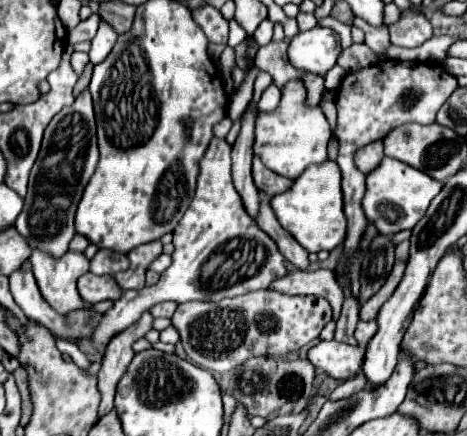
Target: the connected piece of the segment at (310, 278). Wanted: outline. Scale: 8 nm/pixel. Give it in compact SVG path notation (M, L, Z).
M292 270L284 278L278 278L272 282L270 290L276 290L280 294L306 294L306 296L322 296L332 304L332 320L338 320L340 308L342 308L342 290L336 282L336 276L330 270L312 270L312 272L302 272L302 270Z

